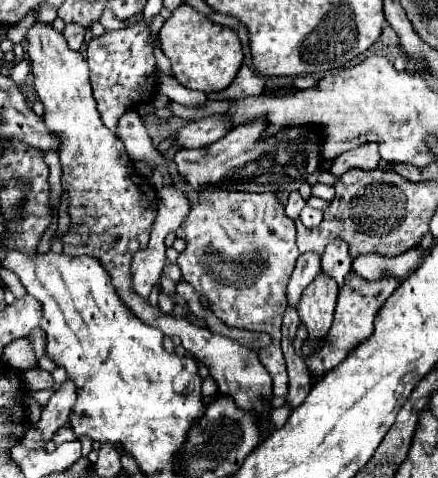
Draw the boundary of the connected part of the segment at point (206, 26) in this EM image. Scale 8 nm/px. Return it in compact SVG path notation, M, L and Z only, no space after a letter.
M185 3L173 11L157 37L161 43L161 51L171 61L175 79L187 89L203 93L227 89L233 83L239 67L243 65L243 51L237 33L211 23L205 15L197 13Z

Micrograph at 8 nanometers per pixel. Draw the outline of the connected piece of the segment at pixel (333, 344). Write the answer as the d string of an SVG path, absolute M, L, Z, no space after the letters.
M349 273L345 277L345 285L341 287L339 299L337 299L333 327L327 333L321 347L315 349L315 353L305 359L307 367L311 369L313 375L325 375L333 367L337 367L359 343L363 343L365 339L371 337L375 315L379 313L379 307L383 307L387 297L397 289L397 285L399 285L399 279L391 277L391 275L385 275L385 277L377 279L377 281L367 281L367 279L363 279L363 277L355 275L355 273Z

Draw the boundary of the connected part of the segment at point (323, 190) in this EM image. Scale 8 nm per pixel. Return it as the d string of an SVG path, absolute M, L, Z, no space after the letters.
M316 183L312 186L312 194L327 202L331 202L334 199L335 190L332 186L323 183Z

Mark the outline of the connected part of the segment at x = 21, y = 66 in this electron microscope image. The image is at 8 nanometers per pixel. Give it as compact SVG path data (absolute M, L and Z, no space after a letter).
M19 61L15 67L11 67L9 77L17 83L17 87L25 87L29 77L29 61Z

